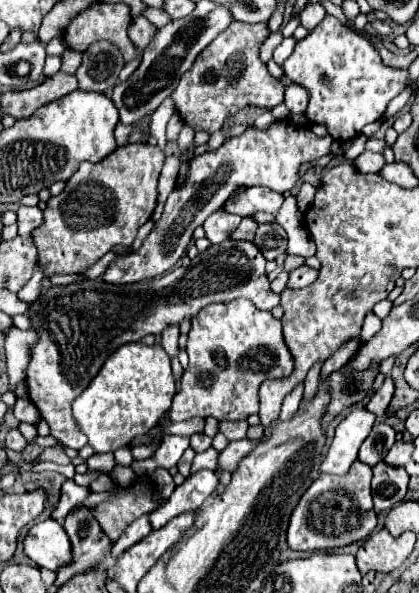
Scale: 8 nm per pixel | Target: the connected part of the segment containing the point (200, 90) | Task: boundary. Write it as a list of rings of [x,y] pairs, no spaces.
[[[232,22],[204,52],[194,60],[192,68],[182,74],[180,84],[170,94],[184,124],[190,128],[206,130],[208,134],[224,128],[228,116],[248,106],[272,110],[284,102],[284,84],[270,76],[266,64],[260,60],[260,44],[268,36],[266,24]]]

